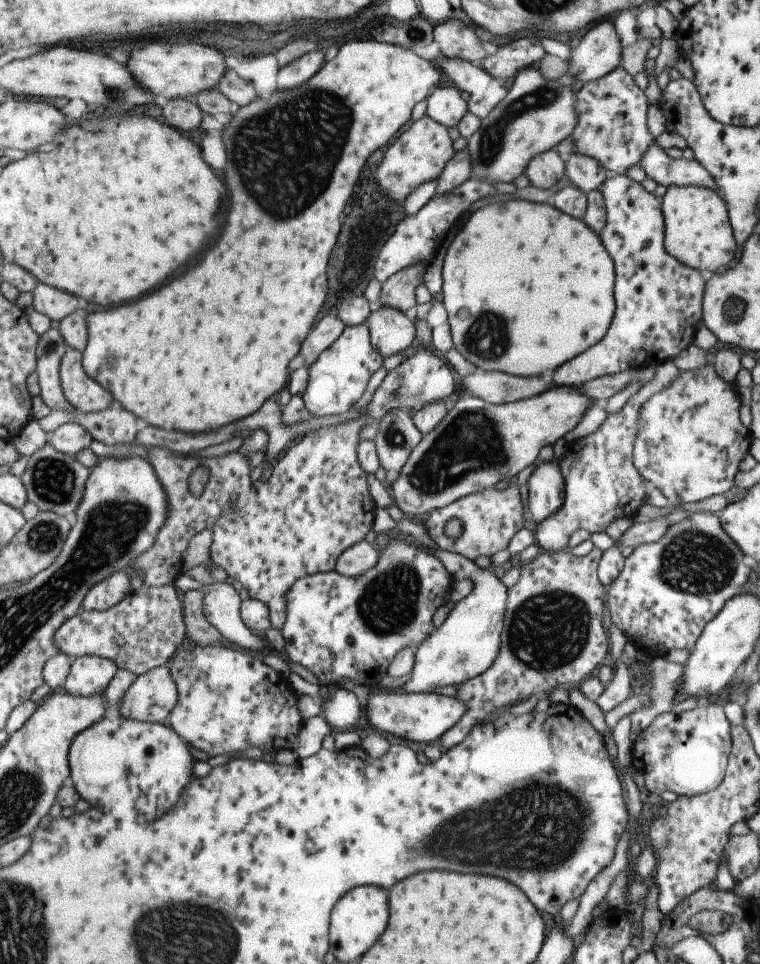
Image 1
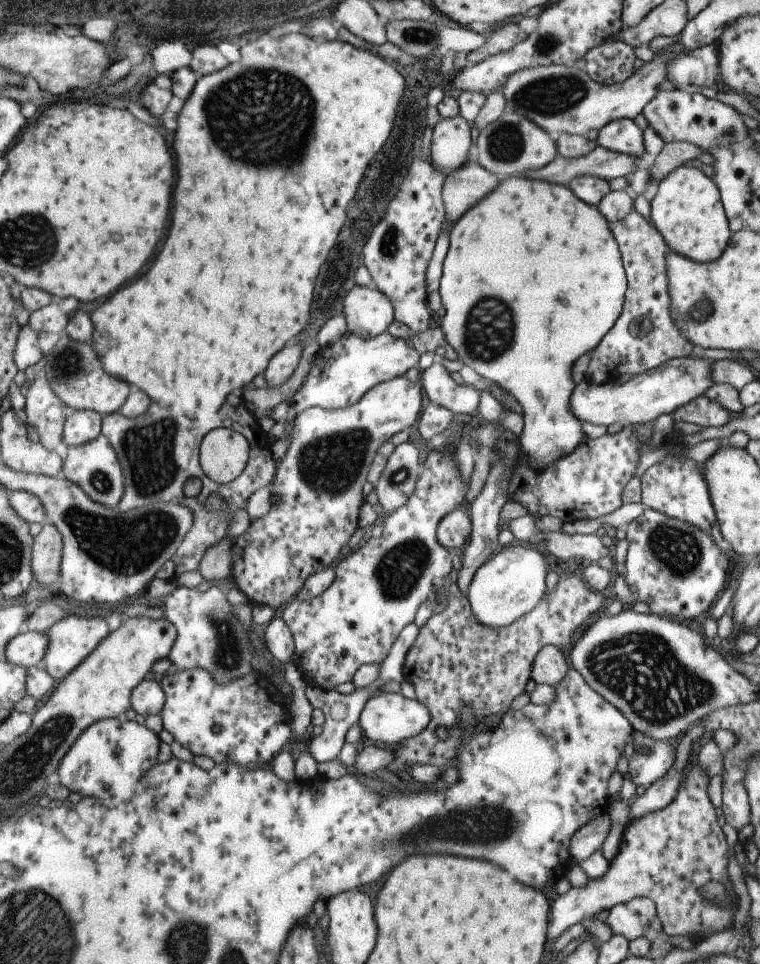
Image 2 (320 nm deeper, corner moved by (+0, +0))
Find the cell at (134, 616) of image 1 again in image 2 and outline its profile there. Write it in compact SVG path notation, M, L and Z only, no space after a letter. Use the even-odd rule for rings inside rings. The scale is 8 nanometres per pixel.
M23 630L7 646L5 646L5 660L15 666L40 666L47 648L47 638L43 632L29 632Z

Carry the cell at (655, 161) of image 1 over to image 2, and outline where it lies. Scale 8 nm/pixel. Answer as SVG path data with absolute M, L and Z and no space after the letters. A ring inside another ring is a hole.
M631 119L611 120L598 132L594 143L600 148L617 154L637 156L640 161L646 154L642 140L643 130L637 128Z

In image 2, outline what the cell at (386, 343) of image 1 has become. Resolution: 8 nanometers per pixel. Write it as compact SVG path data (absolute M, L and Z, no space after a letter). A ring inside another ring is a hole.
M356 286L345 294L343 298L343 318L345 318L348 333L365 338L375 338L381 332L387 333L387 326L395 320L393 318L393 308L389 298L378 292L371 286Z

